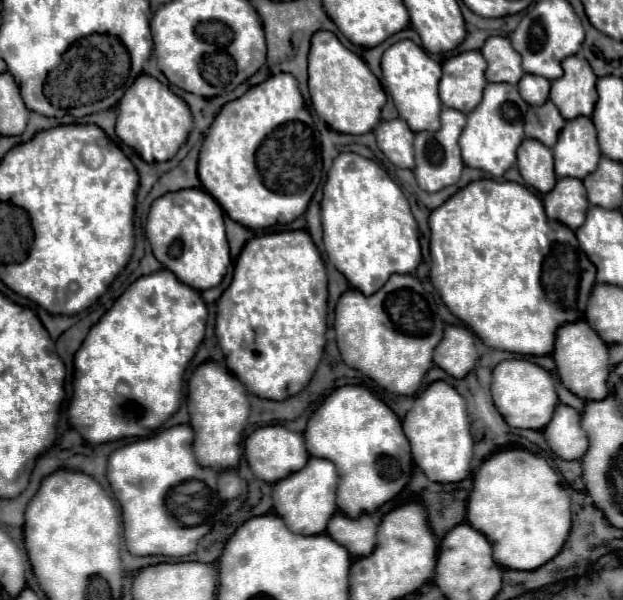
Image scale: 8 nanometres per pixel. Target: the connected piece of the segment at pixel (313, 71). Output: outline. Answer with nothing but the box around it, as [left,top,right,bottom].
[309,31,387,135]

